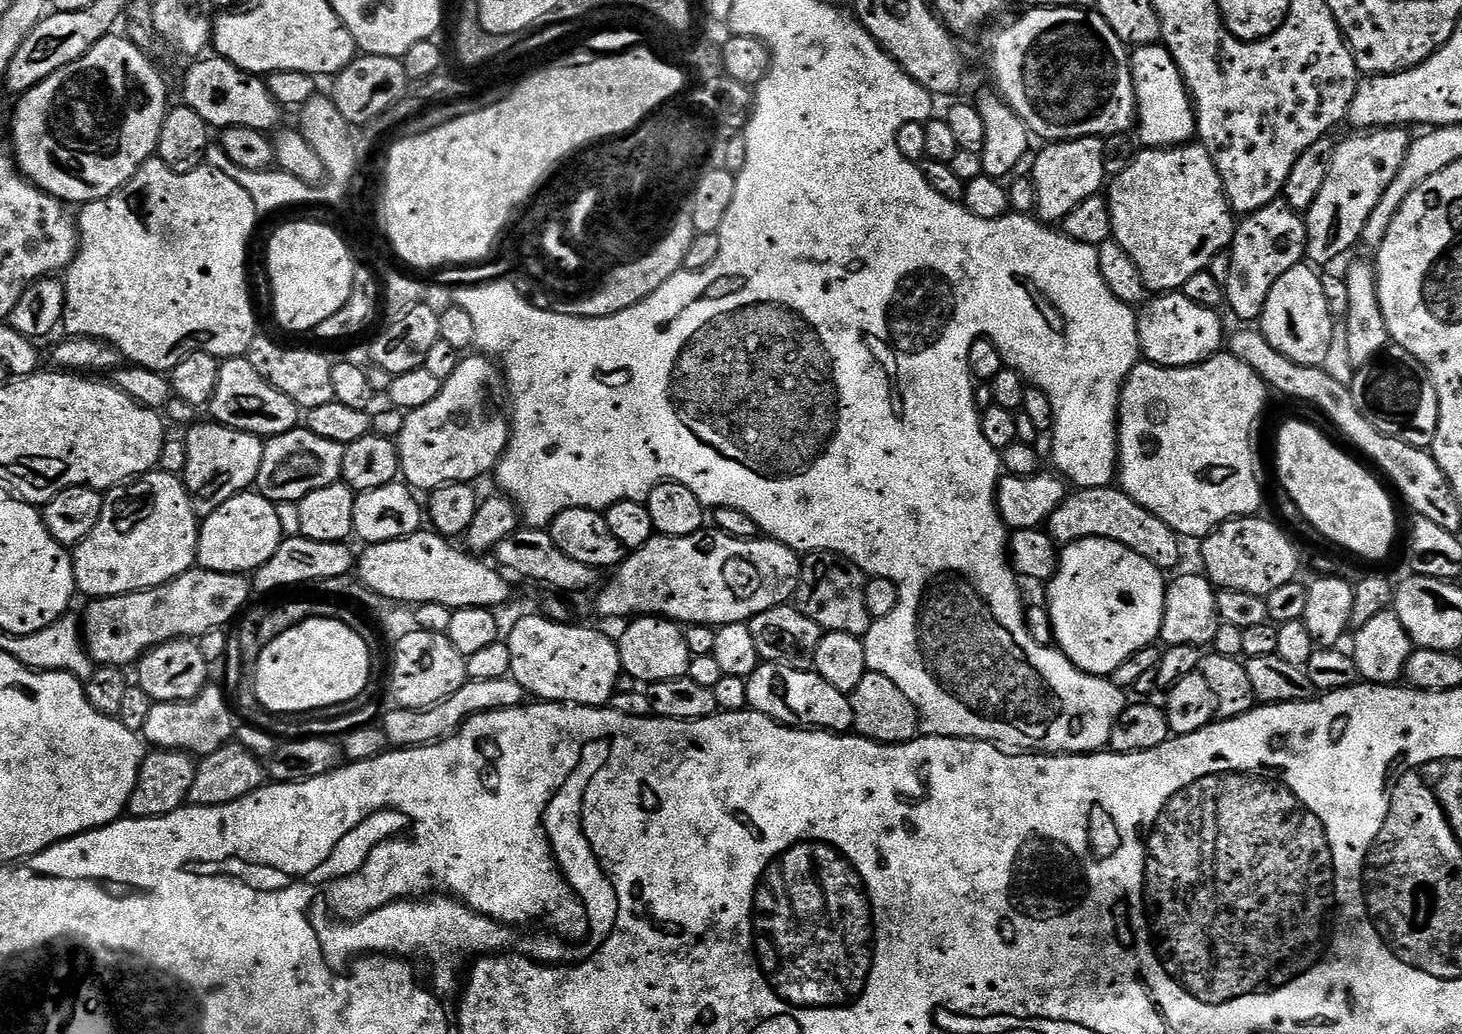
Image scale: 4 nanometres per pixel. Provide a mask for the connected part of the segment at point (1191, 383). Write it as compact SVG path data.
M1217 354L1200 364L1189 368L1163 368L1157 364L1141 362L1134 366L1132 373L1124 381L1124 389L1120 392L1120 415L1118 417L1118 431L1116 434L1116 447L1118 449L1118 473L1120 472L1119 487L1124 489L1125 494L1134 498L1138 506L1146 506L1150 514L1158 514L1166 526L1176 531L1177 536L1197 536L1203 538L1227 520L1237 518L1252 518L1257 515L1260 503L1264 500L1264 492L1260 489L1260 476L1256 473L1256 452L1252 449L1252 427L1256 419L1264 412L1264 403L1270 397L1269 389L1258 374L1246 362L1234 358L1230 354Z

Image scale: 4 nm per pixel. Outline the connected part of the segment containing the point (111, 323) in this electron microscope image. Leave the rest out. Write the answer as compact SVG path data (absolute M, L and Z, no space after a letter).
M158 158L148 160L139 168L134 174L134 178L130 178L130 182L126 186L122 186L114 194L110 194L101 200L95 200L89 204L83 205L78 212L78 227L80 230L80 251L76 253L72 260L72 265L66 269L66 275L63 277L64 282L64 319L62 321L62 328L68 336L89 336L90 338L98 338L105 340L107 344L112 344L120 351L121 357L129 365L137 368L149 368L155 372L163 372L165 374L171 373L172 369L178 366L178 362L182 362L191 352L205 352L217 358L240 358L247 353L250 342L254 342L254 338L258 334L256 328L256 312L252 309L252 296L248 293L248 243L252 240L252 231L256 228L256 219L258 213L254 206L254 202L250 198L250 194L246 194L246 190L242 190L242 186L238 186L238 182L226 174L221 169L201 166L190 170L186 174L178 174L174 170L170 170L170 166L166 166L166 162L162 162Z

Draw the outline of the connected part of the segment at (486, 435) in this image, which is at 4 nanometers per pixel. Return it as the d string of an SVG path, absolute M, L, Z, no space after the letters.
M468 354L463 357L449 380L443 381L438 398L426 406L407 413L404 417L402 434L398 437L400 449L400 471L403 479L413 489L421 488L424 494L431 494L436 488L447 484L472 484L479 476L493 471L499 464L504 451L508 449L510 420L506 415L506 397L509 395L501 365L495 359L483 354Z

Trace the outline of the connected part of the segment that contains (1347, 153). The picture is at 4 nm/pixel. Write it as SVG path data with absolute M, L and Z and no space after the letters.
M1404 126L1360 130L1352 134L1356 136L1348 136L1337 143L1326 183L1318 198L1314 198L1314 206L1310 206L1304 216L1308 239L1306 256L1313 265L1332 264L1355 244L1361 243L1366 222L1370 214L1374 214L1374 206L1378 206L1382 194L1386 194L1386 186L1398 178L1402 162L1406 162L1408 147L1413 142L1408 132Z

